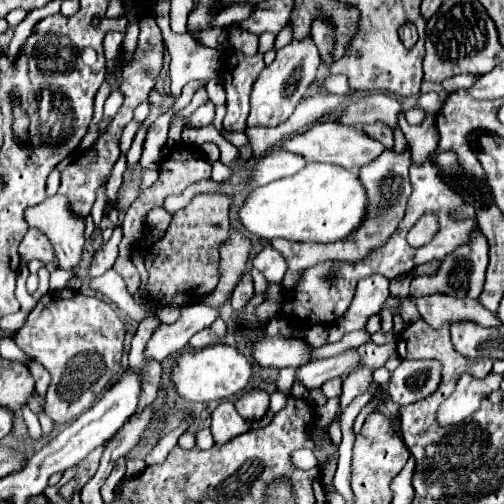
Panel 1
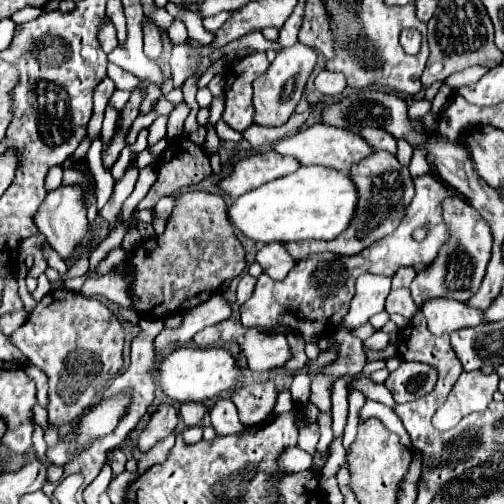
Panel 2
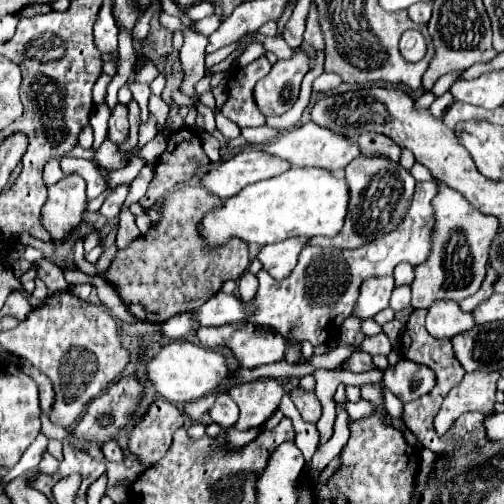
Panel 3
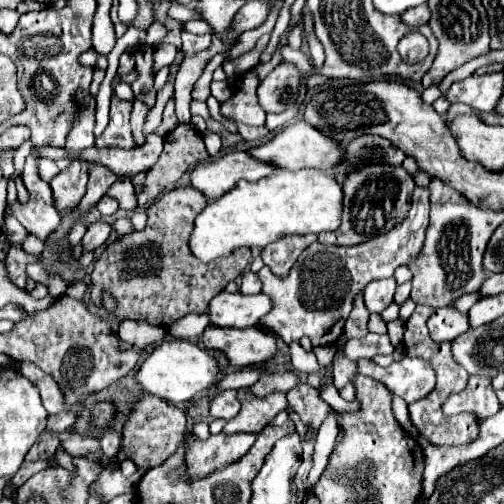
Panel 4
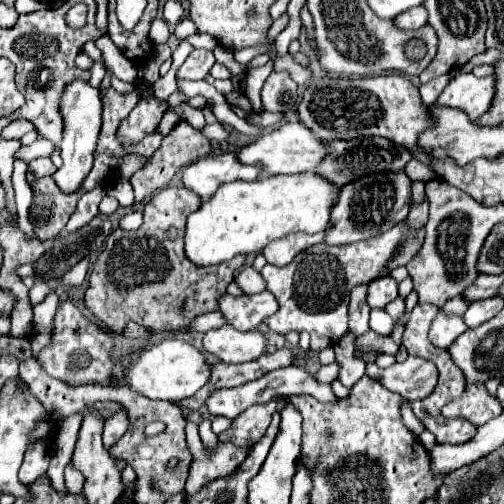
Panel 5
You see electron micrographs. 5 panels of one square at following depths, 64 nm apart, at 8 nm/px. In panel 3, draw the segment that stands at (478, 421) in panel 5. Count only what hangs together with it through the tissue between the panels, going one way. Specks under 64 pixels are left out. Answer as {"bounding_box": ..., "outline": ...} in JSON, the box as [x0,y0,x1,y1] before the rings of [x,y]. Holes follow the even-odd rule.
{"bounding_box":[434,370,500,434],"outline":[[[476,370],[466,374],[462,382],[450,390],[436,414],[434,418],[436,432],[440,434],[448,432],[464,412],[482,412],[482,414],[492,412],[496,402],[494,394],[498,378],[500,378],[498,372]]]}

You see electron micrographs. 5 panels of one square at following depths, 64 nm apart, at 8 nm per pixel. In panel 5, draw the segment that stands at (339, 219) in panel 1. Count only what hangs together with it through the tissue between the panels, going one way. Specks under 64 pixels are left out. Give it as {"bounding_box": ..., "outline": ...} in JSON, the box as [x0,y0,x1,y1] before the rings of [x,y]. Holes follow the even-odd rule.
{"bounding_box":[186,172,338,266],"outline":[[[316,172],[262,176],[254,182],[222,184],[186,224],[186,256],[198,266],[220,264],[236,254],[262,252],[266,244],[292,232],[324,232],[330,226],[330,210],[338,200],[338,188]]]}

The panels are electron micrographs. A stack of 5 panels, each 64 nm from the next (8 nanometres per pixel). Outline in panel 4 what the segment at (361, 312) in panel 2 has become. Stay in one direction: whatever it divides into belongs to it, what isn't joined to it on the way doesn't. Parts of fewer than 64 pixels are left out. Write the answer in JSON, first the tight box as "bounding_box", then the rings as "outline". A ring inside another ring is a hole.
{"bounding_box":[364,278,396,312],"outline":[[[382,278],[382,280],[372,280],[364,288],[364,304],[368,312],[382,312],[386,306],[392,304],[392,296],[396,290],[396,280],[394,278]]]}

